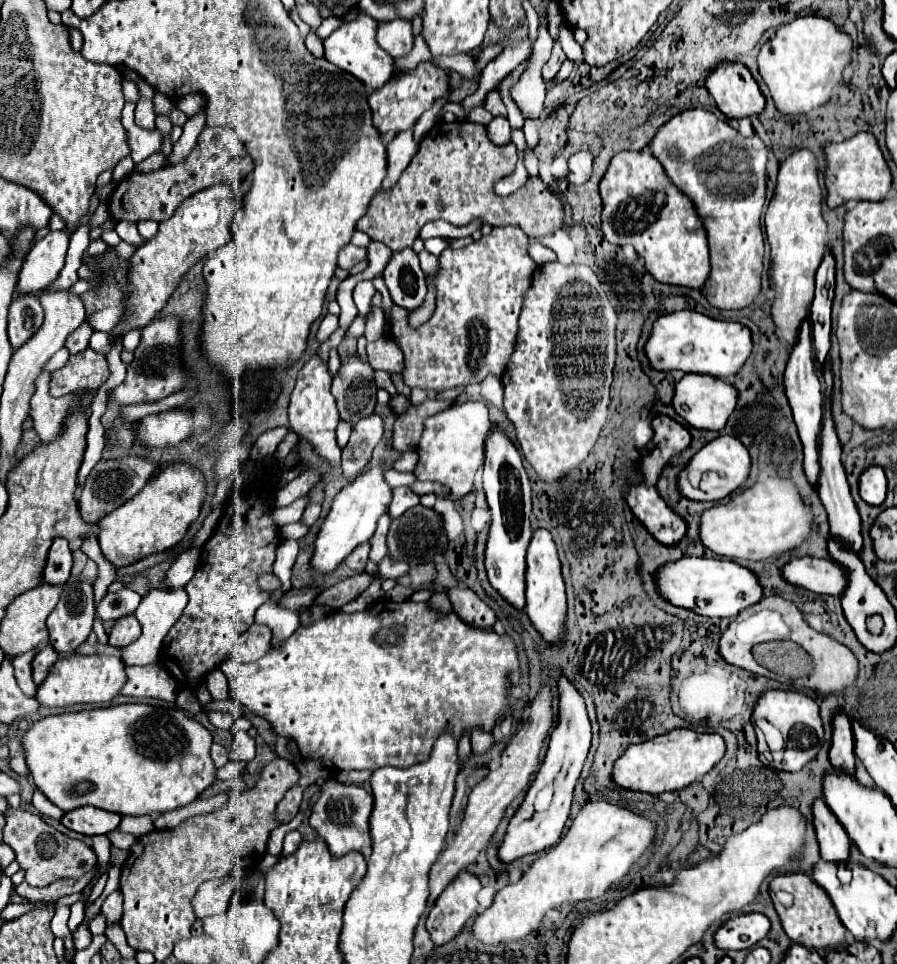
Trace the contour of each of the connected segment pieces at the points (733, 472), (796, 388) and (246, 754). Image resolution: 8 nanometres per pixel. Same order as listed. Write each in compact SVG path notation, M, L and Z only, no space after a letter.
M719 436L705 444L693 458L685 464L685 468L677 476L677 490L681 496L689 500L701 502L717 502L737 490L749 476L751 456L745 446L733 436Z
M809 320L803 322L803 326L799 330L799 340L789 354L789 362L787 362L787 370L785 370L785 392L787 392L789 404L793 408L799 438L803 442L805 478L817 490L817 482L819 482L819 434L821 434L821 422L823 422L823 394L821 394L821 386L819 386L819 370L813 362L813 344L811 344Z
M239 732L229 748L229 762L249 762L255 756L255 740L247 732Z

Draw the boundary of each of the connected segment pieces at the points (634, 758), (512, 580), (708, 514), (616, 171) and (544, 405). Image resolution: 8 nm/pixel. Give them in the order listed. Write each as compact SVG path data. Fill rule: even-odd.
M687 728L671 730L663 736L651 738L643 744L629 746L621 758L613 764L611 780L625 790L647 792L647 794L663 794L681 790L697 780L701 780L725 754L725 742L717 734L699 734Z
M495 428L485 436L485 470L483 488L487 494L487 504L493 514L491 532L485 550L485 568L489 584L507 600L513 608L525 608L525 550L531 540L531 486L527 472L523 468L521 454L509 440L503 428Z
M765 478L735 494L729 502L705 510L699 520L699 538L705 548L727 560L767 560L799 546L811 530L813 516L801 502L789 478Z
M649 150L643 152L619 152L613 156L607 172L599 182L599 194L603 200L601 212L601 230L605 238L617 246L631 244L639 258L645 262L645 270L661 284L701 288L709 276L709 248L705 232L701 230L697 212L689 198L681 194L667 178L661 162L653 158Z
M547 262L535 268L533 278L531 278L531 286L529 290L525 290L523 294L523 308L521 308L521 316L519 316L519 332L517 332L517 342L515 342L515 350L509 358L509 364L501 376L503 386L505 386L505 396L503 396L503 408L507 418L511 420L511 424L515 426L519 444L521 444L521 452L525 456L525 460L535 468L535 472L539 474L539 478L547 484L557 484L567 472L575 470L589 454L589 450L593 448L593 444L597 442L597 436L607 420L607 406L609 406L609 386L613 380L613 366L615 366L615 324L617 324L617 314L599 282L599 278L595 276L595 272L589 266L563 266L559 262Z

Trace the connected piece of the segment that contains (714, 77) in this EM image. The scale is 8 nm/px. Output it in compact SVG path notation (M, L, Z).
M741 62L717 64L717 68L707 76L705 88L727 118L761 114L765 108L765 98L759 90L759 84Z

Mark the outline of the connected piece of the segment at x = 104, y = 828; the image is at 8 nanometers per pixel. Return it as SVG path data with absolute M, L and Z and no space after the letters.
M83 806L81 810L71 810L61 818L61 822L79 834L85 836L97 836L97 834L109 834L117 830L121 816L119 814L109 814L105 810L97 810L93 806Z

